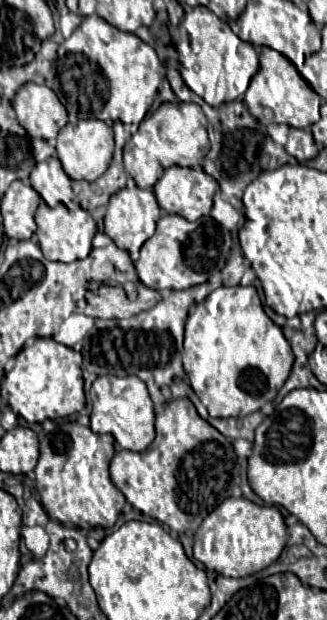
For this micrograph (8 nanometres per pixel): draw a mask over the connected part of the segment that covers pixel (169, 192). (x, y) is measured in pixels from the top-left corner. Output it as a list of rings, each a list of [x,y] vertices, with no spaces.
[[[170,166],[154,184],[158,204],[168,214],[178,214],[186,220],[198,220],[210,214],[216,190],[218,182],[214,182],[202,168]]]

